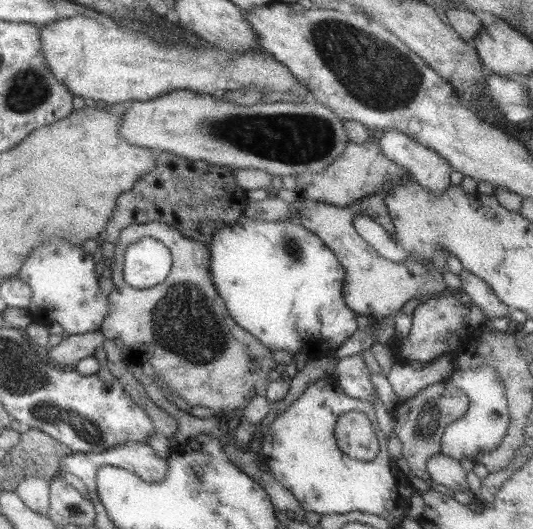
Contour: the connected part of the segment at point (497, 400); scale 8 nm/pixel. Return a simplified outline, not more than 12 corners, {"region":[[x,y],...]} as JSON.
{"region":[[494,367],[446,379],[469,400],[448,423],[440,454],[474,461],[500,446],[510,421]]}

